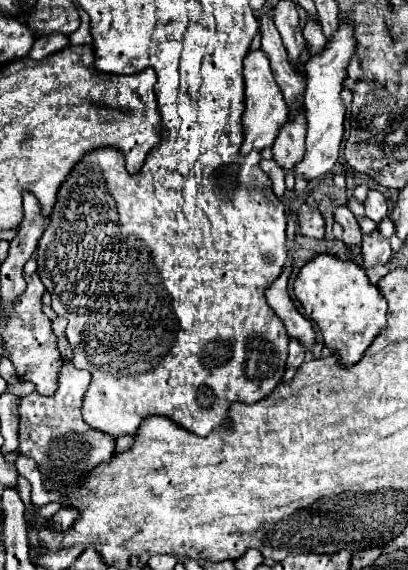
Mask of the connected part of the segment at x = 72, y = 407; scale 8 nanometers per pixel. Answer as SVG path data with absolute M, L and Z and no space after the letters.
M64 362L58 384L54 396L32 392L20 400L20 452L36 460L46 480L60 486L74 486L84 482L94 468L110 462L114 456L114 438L88 426L80 414L82 398L90 384L88 370L78 370L72 362Z

